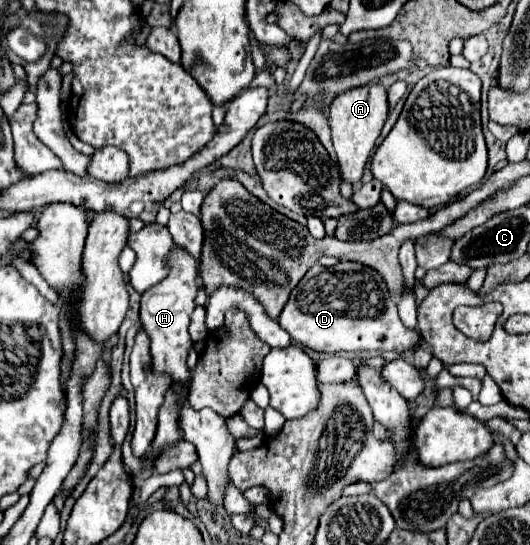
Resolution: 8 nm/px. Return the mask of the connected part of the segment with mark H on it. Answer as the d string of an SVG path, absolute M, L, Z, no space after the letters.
M172 246L168 254L168 276L160 280L156 286L148 288L142 294L140 302L140 324L142 330L150 338L150 352L156 372L168 372L174 382L188 380L186 358L192 348L192 338L188 334L190 316L196 308L196 294L198 294L198 262L192 254L180 246Z

